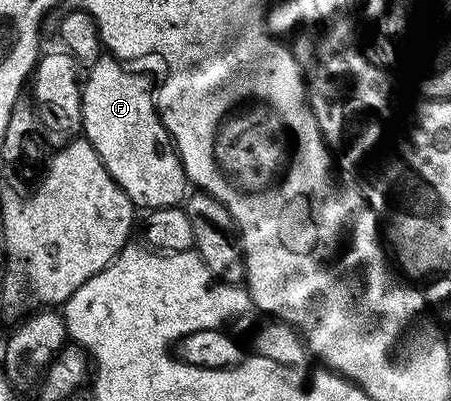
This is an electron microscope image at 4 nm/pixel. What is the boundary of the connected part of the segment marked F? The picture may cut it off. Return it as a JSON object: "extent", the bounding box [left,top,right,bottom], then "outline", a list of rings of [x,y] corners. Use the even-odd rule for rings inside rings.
{"extent":[81,55,189,211],"outline":[[[103,55],[100,56],[96,65],[86,70],[85,80],[81,85],[83,90],[82,136],[93,147],[93,151],[97,151],[101,163],[105,163],[109,175],[115,184],[121,187],[121,191],[125,191],[132,205],[143,211],[179,205],[189,189],[183,164],[179,153],[175,150],[175,144],[171,142],[171,137],[163,126],[162,119],[159,118],[159,111],[155,108],[153,88],[151,89],[150,83],[141,74],[134,73],[131,69],[134,68],[115,60],[110,55]]]}

